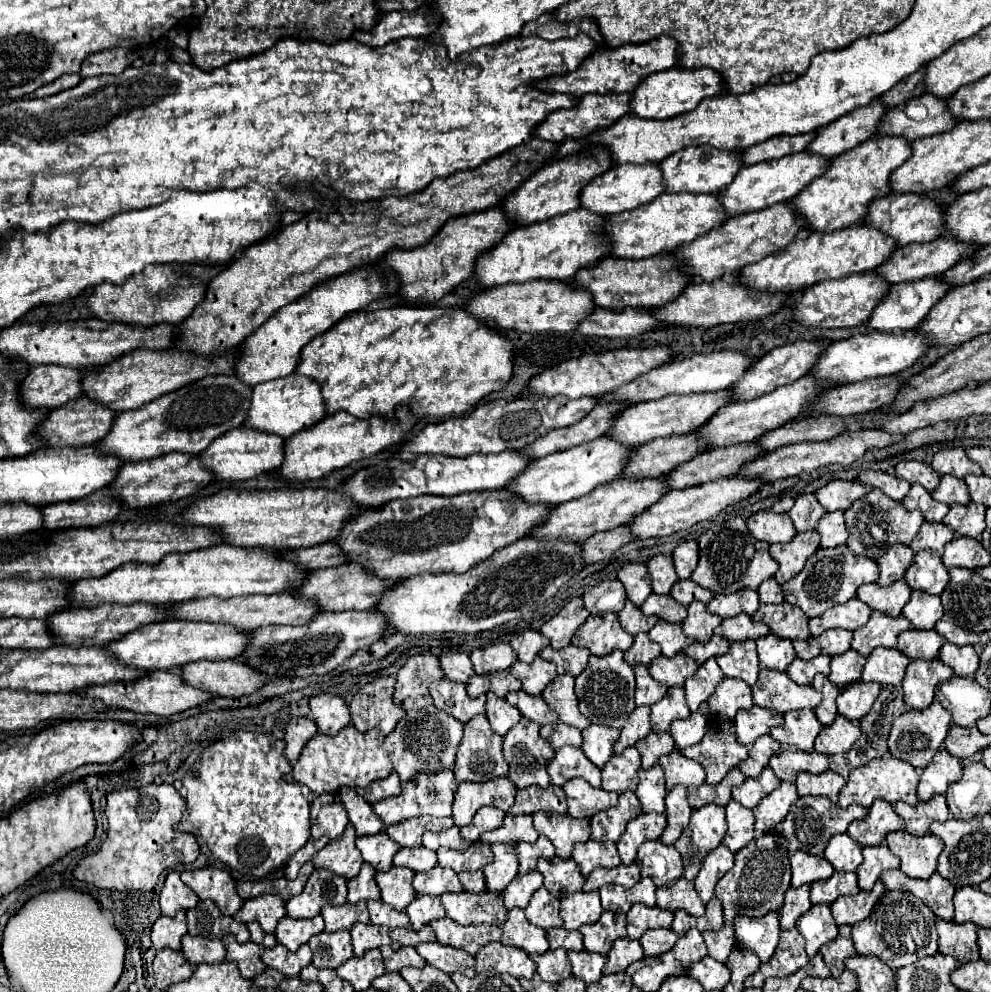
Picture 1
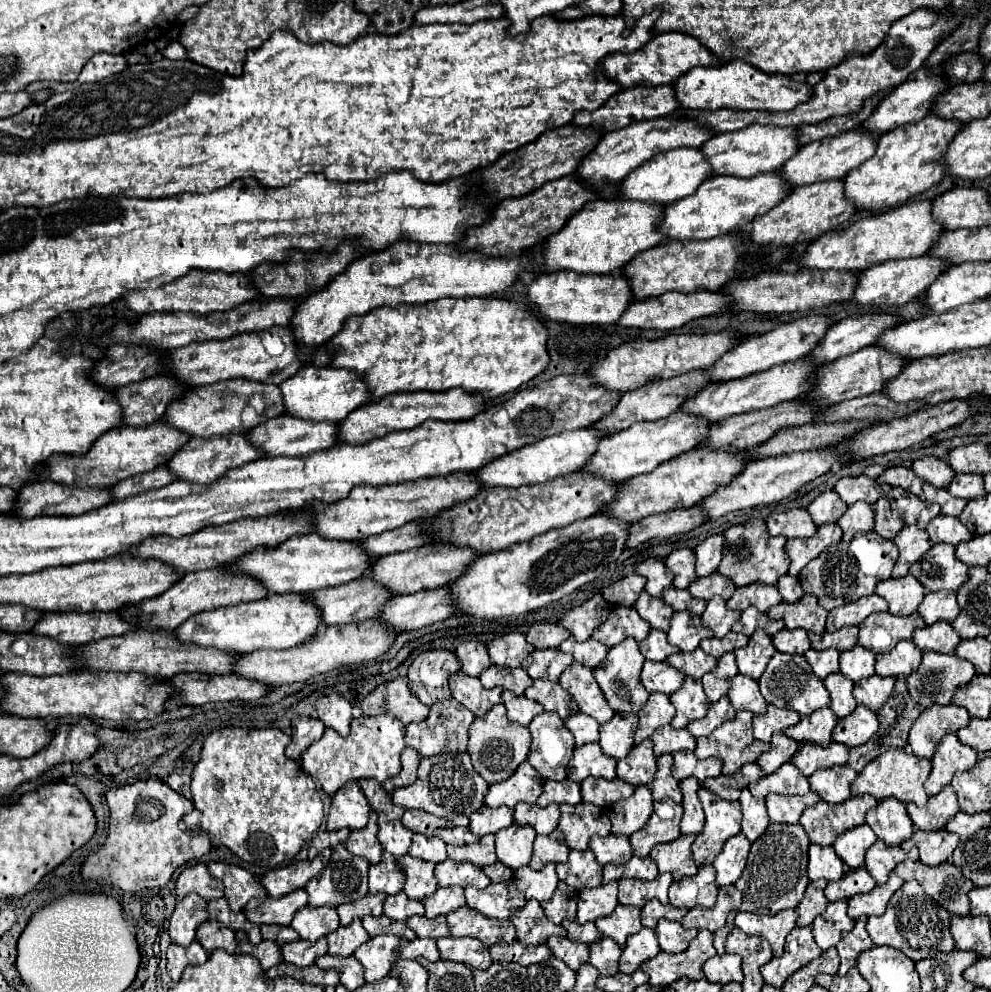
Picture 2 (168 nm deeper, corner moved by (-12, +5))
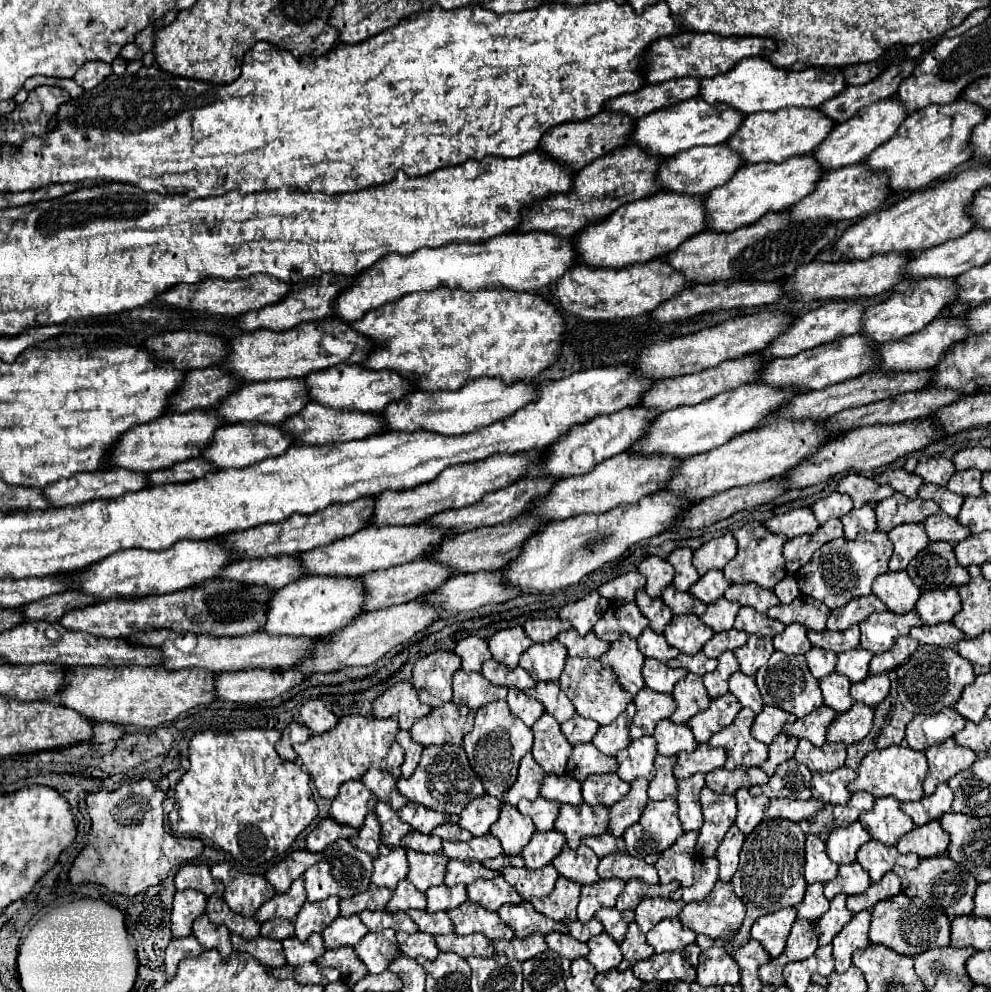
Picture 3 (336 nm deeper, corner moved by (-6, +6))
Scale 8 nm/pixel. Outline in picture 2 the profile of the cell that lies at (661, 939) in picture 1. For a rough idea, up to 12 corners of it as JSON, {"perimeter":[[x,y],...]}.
{"perimeter":[[661,919],[655,927],[661,951],[681,953],[697,935]]}

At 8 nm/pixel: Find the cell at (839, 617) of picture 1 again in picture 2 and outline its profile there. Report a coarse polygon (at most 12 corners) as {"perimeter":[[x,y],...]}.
{"perimeter":[[879,595],[861,597],[833,609],[827,631],[861,625],[871,613],[887,609]]}

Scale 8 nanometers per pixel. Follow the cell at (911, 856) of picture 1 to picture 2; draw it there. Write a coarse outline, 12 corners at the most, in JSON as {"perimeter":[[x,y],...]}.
{"perimeter":[[945,829],[915,831],[901,847],[919,849],[921,863],[941,865],[957,835]]}

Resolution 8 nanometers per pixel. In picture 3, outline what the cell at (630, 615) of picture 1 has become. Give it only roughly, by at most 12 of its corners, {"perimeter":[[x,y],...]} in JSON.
{"perimeter":[[637,590],[635,602],[657,634],[671,624],[673,614],[661,598]]}

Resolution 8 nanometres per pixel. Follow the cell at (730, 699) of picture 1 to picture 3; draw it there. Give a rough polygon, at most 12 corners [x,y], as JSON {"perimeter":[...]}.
{"perimeter":[[735,672],[729,692],[741,706],[761,712],[763,700],[753,676]]}

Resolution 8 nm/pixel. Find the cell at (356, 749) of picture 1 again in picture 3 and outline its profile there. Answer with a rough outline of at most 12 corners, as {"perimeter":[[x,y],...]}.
{"perimeter":[[343,716],[295,744],[323,798],[401,766],[395,718]]}

